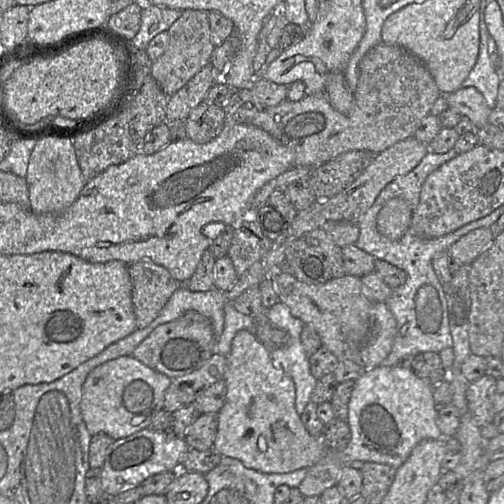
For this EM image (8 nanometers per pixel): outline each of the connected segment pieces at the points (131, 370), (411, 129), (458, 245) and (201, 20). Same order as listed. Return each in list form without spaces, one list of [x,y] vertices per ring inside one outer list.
[[[132,355],[107,361],[94,368],[83,384],[80,402],[82,417],[89,433],[92,436],[106,434],[116,441],[147,429],[153,417],[163,409],[165,392],[171,381],[171,378],[148,367]]]
[[[382,42],[360,61],[353,96],[351,113],[338,112],[325,93],[307,93],[299,101],[286,100],[277,106],[261,109],[250,124],[290,148],[294,152],[294,166],[315,168],[350,151],[379,154],[397,142],[413,137],[441,93],[422,61],[400,46]]]
[[[490,227],[479,228],[469,232],[452,244],[447,253],[451,262],[470,266],[489,247],[494,238]]]
[[[183,10],[181,16],[169,28],[168,34],[168,46],[165,52],[153,61],[151,76],[161,90],[170,97],[210,63],[215,46],[211,42],[208,13],[205,11]]]

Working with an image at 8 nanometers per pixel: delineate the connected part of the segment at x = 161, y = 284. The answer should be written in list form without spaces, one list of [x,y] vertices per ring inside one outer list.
[[[152,261],[128,264],[136,328],[147,327],[179,288],[179,282],[163,266]]]

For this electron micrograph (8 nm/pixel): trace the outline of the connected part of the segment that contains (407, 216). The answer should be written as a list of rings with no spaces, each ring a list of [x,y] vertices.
[[[403,198],[388,200],[377,215],[377,229],[390,240],[399,240],[411,225],[413,209]]]

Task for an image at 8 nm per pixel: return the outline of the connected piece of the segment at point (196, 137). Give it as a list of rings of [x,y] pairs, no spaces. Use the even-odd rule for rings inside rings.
[[[204,102],[195,107],[186,119],[187,137],[199,144],[213,140],[224,126],[223,107],[208,105]]]

